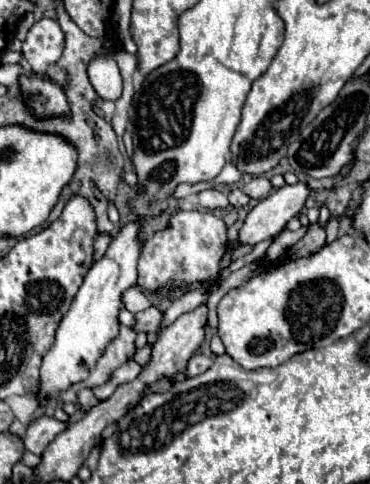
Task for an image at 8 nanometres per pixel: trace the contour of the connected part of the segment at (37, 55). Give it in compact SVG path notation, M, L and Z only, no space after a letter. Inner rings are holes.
M43 18L35 22L33 28L29 30L21 54L31 64L33 72L47 74L53 70L55 62L59 60L63 52L63 44L65 40L59 24L51 18Z

